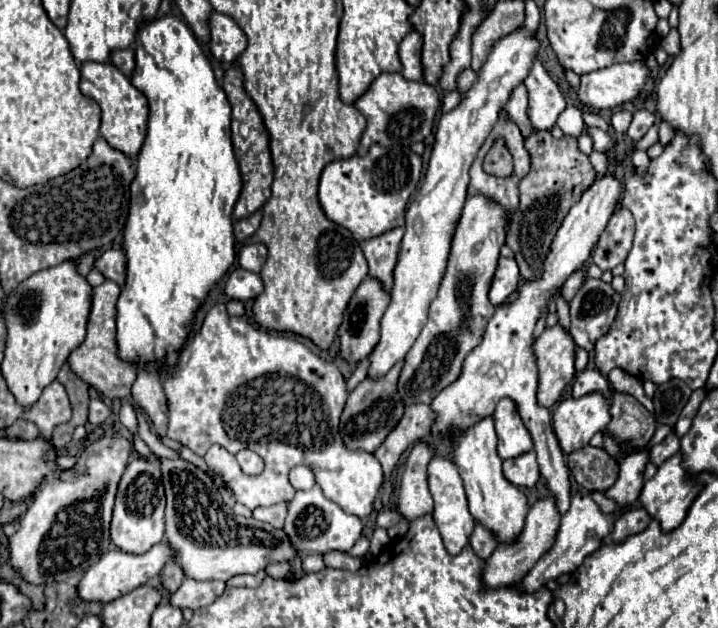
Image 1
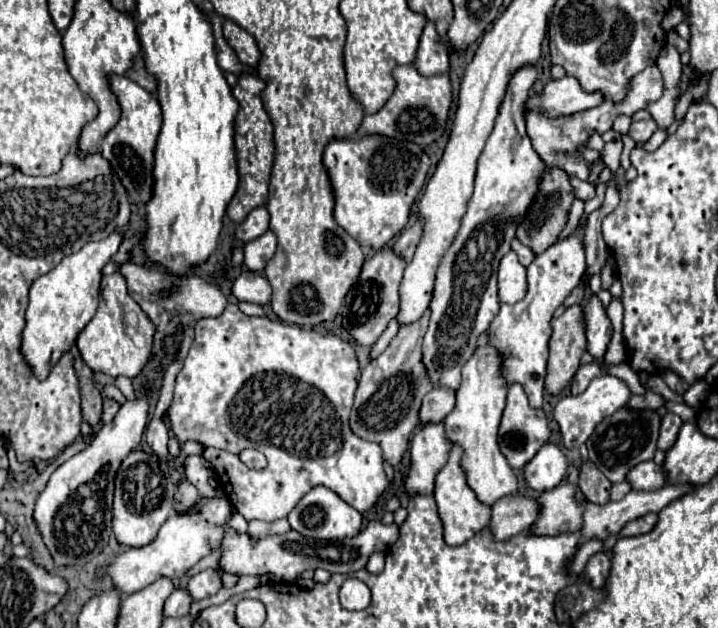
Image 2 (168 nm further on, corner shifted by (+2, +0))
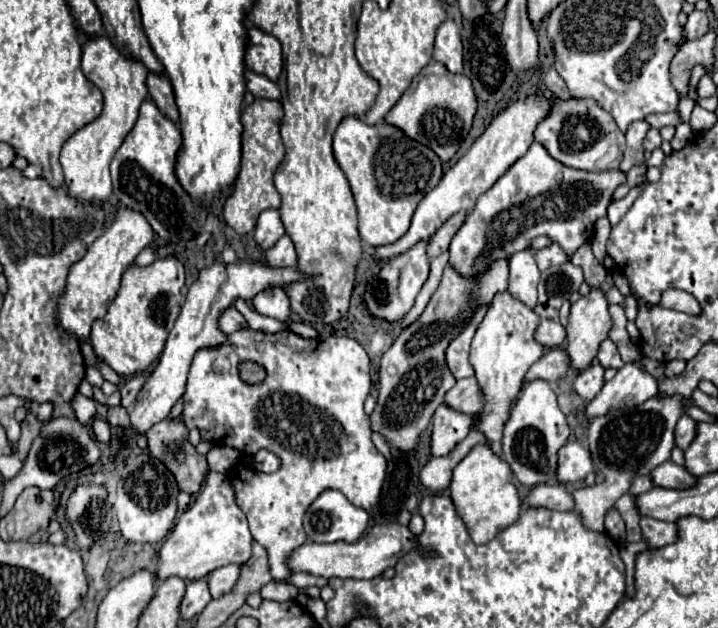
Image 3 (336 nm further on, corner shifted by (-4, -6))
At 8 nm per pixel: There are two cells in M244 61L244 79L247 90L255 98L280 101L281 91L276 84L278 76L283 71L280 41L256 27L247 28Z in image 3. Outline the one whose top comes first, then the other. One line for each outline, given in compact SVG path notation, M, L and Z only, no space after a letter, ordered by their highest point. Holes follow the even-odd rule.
M253 27L247 28L245 67L264 74L275 83L283 71L283 56L280 41L266 32Z
M245 67L244 79L247 90L255 98L281 100L281 91L278 85L273 80L266 78L264 74L254 72L254 70Z

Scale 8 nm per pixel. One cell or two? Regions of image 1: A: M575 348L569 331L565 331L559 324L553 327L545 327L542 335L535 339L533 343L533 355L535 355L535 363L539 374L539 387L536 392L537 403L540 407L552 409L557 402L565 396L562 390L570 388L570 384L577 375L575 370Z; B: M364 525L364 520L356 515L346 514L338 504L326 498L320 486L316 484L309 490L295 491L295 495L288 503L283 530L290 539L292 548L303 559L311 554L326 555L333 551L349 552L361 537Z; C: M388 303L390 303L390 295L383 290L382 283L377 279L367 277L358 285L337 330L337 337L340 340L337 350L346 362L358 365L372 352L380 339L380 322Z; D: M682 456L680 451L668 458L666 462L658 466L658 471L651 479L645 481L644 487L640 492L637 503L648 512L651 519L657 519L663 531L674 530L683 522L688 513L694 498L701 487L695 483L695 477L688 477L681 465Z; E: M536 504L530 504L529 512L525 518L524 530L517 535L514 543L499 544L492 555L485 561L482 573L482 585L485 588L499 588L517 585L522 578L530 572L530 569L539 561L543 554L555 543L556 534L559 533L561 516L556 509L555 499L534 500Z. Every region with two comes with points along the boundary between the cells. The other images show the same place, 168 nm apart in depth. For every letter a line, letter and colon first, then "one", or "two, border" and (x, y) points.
A: one
B: one
C: one
D: one
E: one

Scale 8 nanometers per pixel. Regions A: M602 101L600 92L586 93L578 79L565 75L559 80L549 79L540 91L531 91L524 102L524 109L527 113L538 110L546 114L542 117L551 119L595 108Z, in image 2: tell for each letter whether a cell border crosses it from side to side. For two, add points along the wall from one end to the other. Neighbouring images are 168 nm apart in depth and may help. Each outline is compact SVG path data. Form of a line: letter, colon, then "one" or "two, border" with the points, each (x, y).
A: one

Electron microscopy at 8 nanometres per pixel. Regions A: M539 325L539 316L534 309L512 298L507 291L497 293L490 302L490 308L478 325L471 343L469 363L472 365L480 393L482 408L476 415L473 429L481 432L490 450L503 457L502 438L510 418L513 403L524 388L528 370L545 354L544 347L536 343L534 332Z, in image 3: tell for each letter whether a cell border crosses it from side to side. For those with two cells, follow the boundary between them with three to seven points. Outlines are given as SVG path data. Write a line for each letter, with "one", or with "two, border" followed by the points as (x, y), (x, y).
A: one

